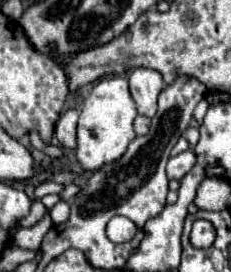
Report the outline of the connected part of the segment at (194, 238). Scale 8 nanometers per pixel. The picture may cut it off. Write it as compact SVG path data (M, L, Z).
M197 219L193 223L193 231L191 231L191 243L195 247L201 247L201 249L207 249L209 245L213 245L215 241L215 229L209 221L203 221L203 219Z

